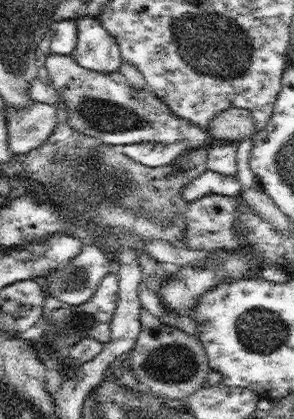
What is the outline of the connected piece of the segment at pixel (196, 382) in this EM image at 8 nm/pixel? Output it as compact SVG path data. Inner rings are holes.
M143 307L140 322L142 326L135 345L129 351L129 362L132 374L143 388L165 399L183 400L206 385L207 376L212 369L204 345L197 336L169 322L163 322Z

